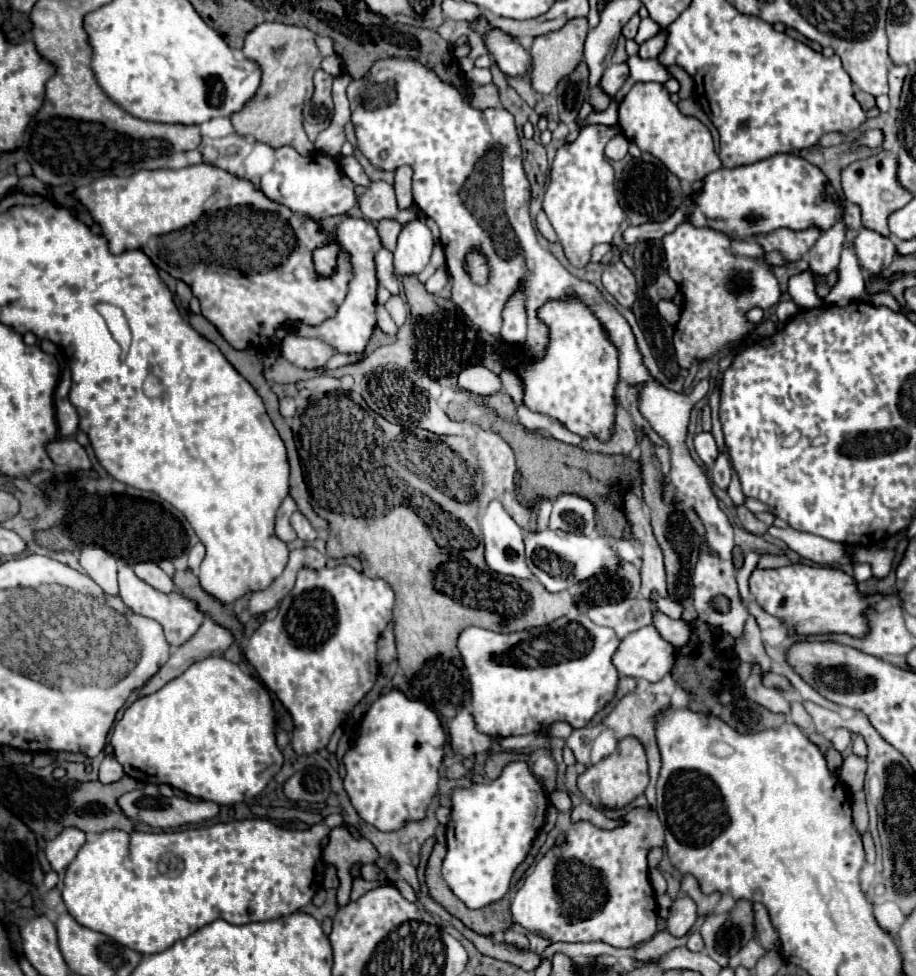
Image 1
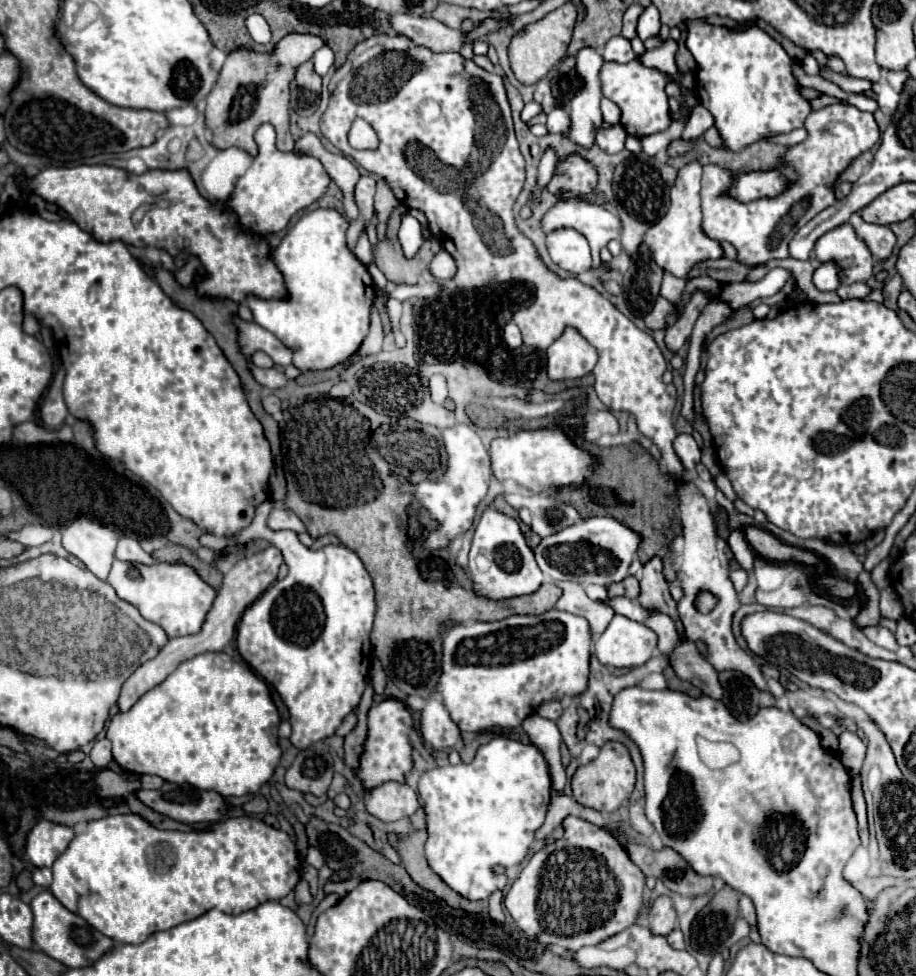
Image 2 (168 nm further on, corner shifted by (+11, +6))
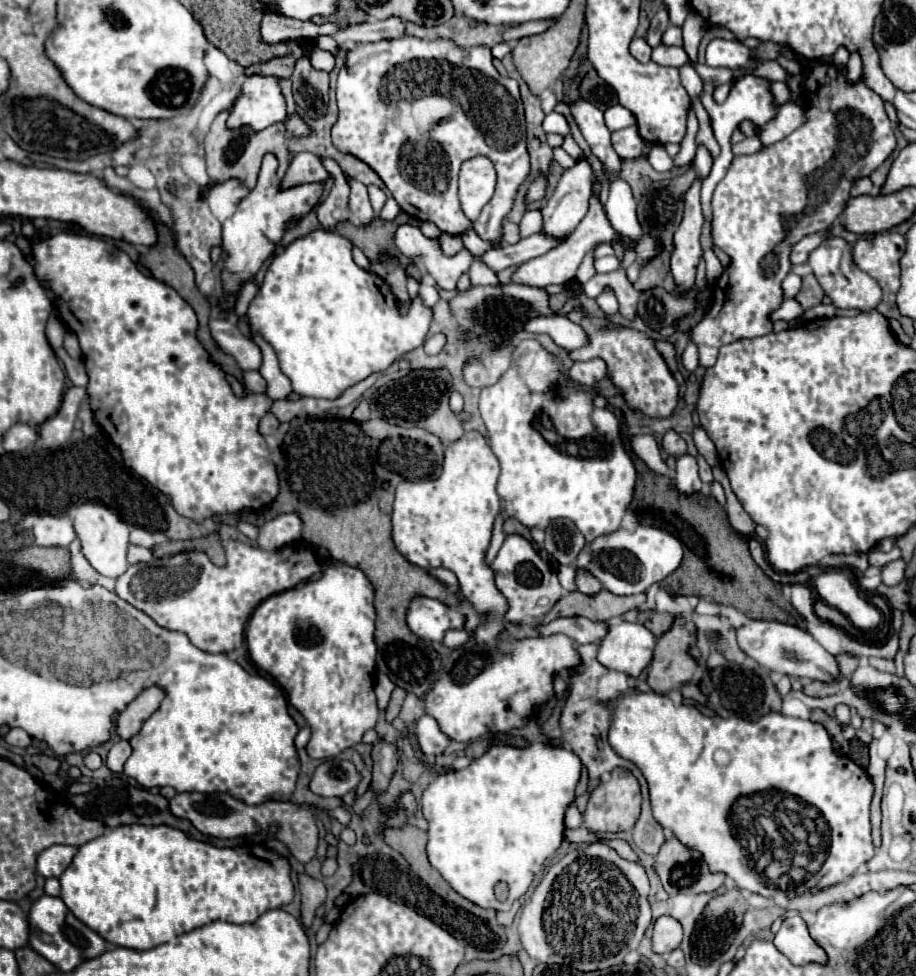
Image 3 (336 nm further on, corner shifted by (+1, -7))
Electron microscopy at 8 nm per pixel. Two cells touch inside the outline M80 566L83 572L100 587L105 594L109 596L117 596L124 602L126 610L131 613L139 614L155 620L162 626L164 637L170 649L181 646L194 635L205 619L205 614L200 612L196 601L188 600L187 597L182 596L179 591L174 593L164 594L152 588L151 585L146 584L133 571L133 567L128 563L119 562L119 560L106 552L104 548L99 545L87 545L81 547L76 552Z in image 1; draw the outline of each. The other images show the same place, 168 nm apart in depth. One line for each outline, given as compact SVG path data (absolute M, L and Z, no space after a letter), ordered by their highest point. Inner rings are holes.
M87 545L76 552L83 572L109 596L119 595L117 565L119 560L99 545Z
M118 562L117 565L117 582L119 585L119 597L124 602L126 610L131 613L139 614L155 620L162 626L164 637L170 649L181 646L194 635L205 619L205 614L200 612L196 601L188 600L182 596L179 591L164 594L146 584L133 571L133 567L128 563Z

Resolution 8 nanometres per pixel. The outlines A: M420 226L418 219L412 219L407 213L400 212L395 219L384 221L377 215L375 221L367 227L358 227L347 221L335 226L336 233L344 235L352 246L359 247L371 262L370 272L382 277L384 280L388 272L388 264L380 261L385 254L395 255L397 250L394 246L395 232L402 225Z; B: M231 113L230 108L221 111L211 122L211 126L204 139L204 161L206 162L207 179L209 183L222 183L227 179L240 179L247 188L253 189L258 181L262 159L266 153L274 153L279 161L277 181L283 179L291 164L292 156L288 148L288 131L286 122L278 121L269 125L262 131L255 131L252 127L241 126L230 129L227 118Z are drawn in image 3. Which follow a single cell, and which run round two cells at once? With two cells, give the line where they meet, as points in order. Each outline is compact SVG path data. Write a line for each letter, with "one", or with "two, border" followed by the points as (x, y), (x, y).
A: one
B: one

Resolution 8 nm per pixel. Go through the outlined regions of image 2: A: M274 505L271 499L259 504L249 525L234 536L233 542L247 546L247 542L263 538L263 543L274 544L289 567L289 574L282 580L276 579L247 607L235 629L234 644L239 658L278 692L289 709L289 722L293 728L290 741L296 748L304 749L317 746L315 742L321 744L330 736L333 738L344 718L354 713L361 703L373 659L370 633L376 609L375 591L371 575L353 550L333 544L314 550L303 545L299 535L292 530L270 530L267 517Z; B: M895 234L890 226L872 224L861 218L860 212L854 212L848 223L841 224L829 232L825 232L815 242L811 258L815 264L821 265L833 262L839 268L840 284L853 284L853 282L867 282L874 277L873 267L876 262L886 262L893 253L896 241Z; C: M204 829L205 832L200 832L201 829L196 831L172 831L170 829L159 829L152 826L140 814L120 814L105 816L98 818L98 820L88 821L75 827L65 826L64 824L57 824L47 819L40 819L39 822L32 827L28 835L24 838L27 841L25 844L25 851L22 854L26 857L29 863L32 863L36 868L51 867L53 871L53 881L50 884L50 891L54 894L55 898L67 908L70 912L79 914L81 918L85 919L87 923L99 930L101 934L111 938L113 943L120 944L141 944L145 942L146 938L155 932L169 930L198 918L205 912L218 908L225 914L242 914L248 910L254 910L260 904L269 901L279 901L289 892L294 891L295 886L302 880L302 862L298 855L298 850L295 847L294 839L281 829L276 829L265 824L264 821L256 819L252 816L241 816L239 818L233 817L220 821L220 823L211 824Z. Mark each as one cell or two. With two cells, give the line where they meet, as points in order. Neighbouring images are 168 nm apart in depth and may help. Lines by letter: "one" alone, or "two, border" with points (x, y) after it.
A: one
B: two, border (847, 223), (865, 244), (876, 261)
C: two, border (74, 827), (75, 831), (72, 839), (52, 862), (51, 867)

